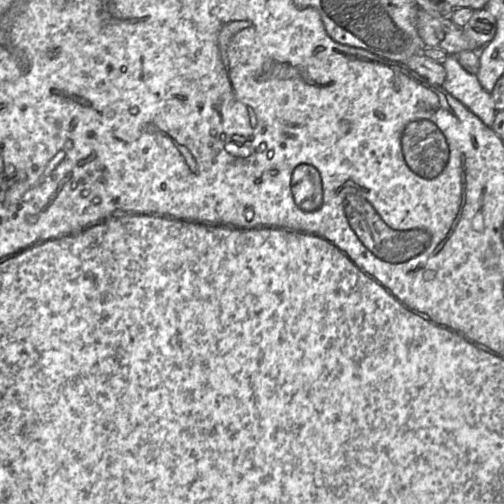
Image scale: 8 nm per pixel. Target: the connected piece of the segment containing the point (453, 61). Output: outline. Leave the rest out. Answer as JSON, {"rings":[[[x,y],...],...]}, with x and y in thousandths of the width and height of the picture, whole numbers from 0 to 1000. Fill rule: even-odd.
{"rings":[[[891,109],[877,129],[885,157],[875,171],[964,250],[974,252],[986,224],[976,187],[954,171],[944,149],[919,137],[903,109]]]}

